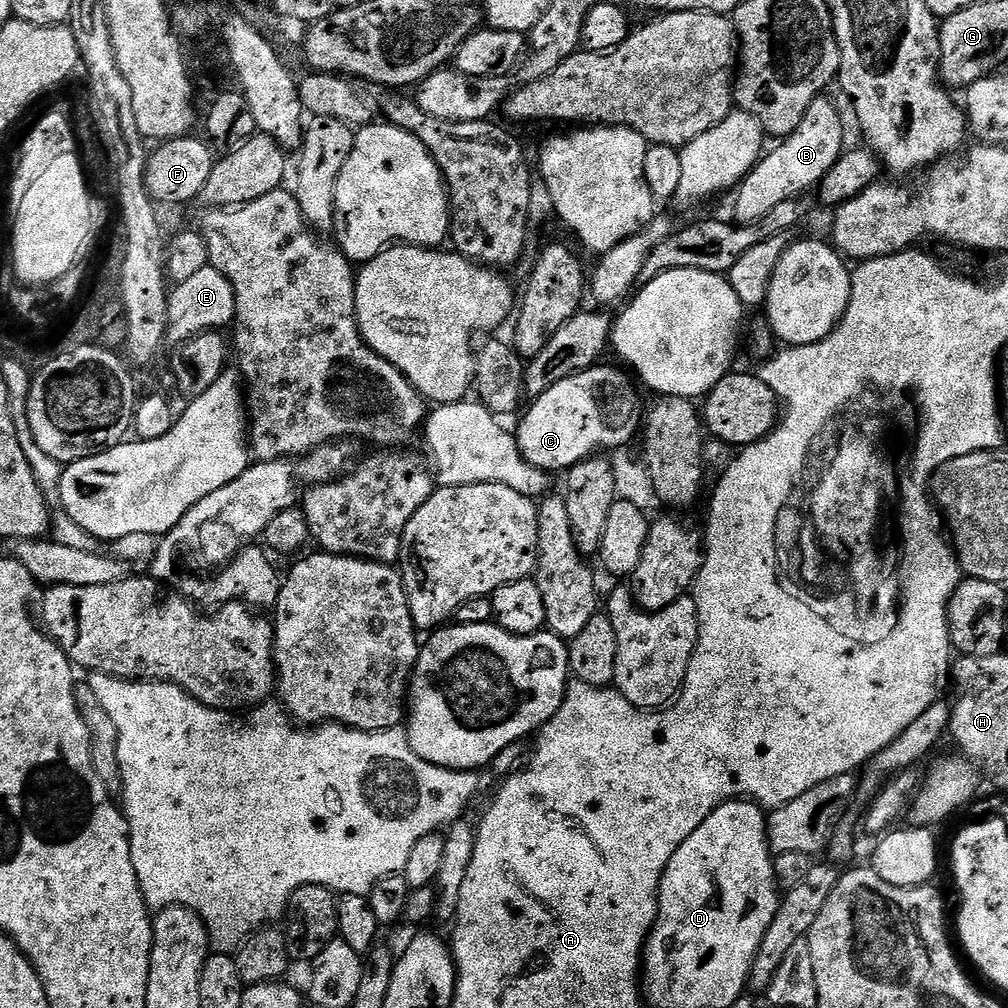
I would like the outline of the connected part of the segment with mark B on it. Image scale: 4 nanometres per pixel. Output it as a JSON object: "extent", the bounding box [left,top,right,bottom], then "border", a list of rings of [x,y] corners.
{"extent":[732,98,845,224],"border":[[[821,98],[813,102],[810,110],[798,122],[798,130],[783,137],[776,149],[765,151],[748,175],[735,189],[736,201],[732,204],[735,223],[749,224],[754,218],[762,218],[778,202],[786,202],[803,197],[817,187],[830,169],[840,161],[845,151],[844,124],[840,121],[840,112],[828,101]]]}

